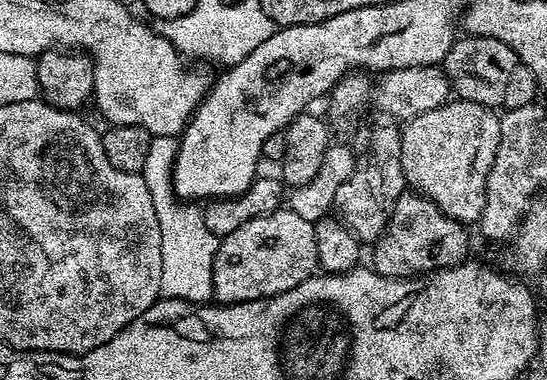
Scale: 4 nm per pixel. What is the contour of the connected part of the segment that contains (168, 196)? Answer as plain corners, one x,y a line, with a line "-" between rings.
155,135
148,149
148,161
144,161
141,177
152,193
152,205
156,205
156,221
160,221
160,253
162,272
160,285
162,295
168,299
179,299
206,305
214,299
212,273
220,242
219,236
204,225
202,211
193,202
179,199
174,191
174,162
178,156
179,140
172,135

